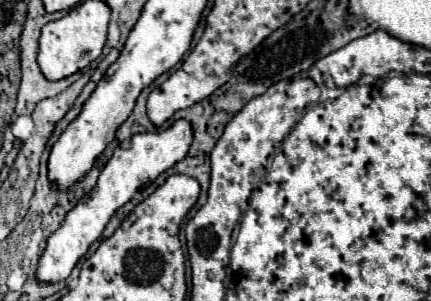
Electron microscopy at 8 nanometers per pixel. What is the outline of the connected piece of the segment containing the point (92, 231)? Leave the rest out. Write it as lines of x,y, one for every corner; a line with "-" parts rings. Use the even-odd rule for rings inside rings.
177,119
167,129
161,129
155,133
137,133
131,139
123,141
113,151
107,165
103,167
93,193
85,201
79,201
77,207
73,207
67,213
63,225
47,239
47,249
37,265
37,279
47,283
67,279
73,267
77,265
77,261
87,253
91,243
101,237
111,215
119,207
123,207
135,195
135,191
147,187
163,171
167,171
177,161
181,161
187,155
191,143
193,143
193,127
187,119

